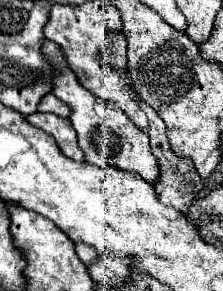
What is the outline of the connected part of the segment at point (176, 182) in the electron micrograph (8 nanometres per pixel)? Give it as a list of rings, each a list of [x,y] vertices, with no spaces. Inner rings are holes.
[[[140,101],[140,107],[142,107],[144,113],[148,115],[148,123],[150,123],[150,125],[148,125],[150,147],[152,147],[154,157],[158,159],[158,167],[160,167],[160,175],[158,175],[158,179],[152,183],[154,189],[156,189],[156,193],[158,193],[158,199],[160,199],[164,205],[168,205],[168,207],[174,207],[174,209],[178,209],[178,211],[186,211],[186,209],[192,205],[192,201],[198,197],[198,193],[202,191],[204,181],[198,177],[198,173],[196,173],[196,169],[194,169],[194,165],[192,165],[190,159],[182,159],[182,157],[174,155],[174,151],[170,149],[170,143],[168,143],[168,139],[166,139],[164,121],[158,117],[158,113],[156,113],[152,107],[148,107],[144,101]]]

